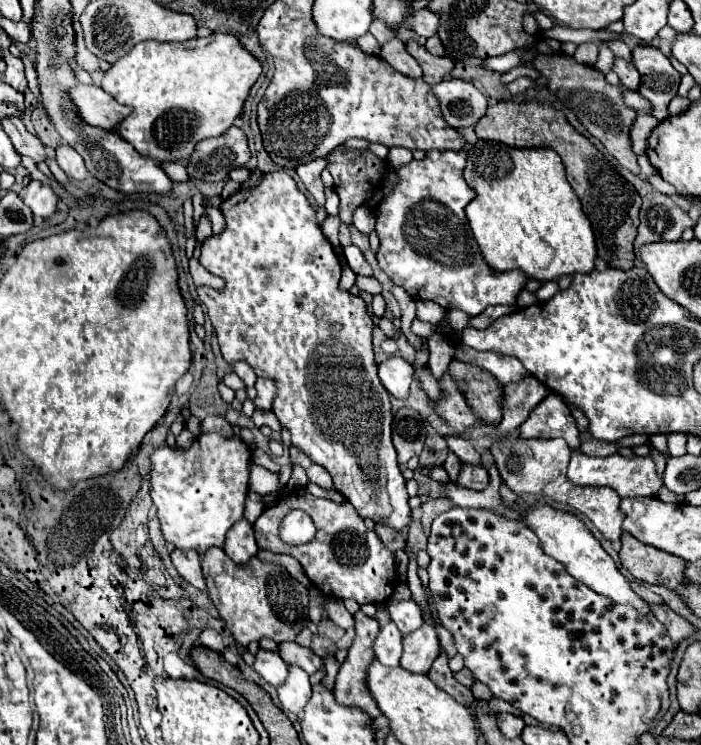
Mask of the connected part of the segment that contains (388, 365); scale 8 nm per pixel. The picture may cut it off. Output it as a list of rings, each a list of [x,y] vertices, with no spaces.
[[[388,357],[378,365],[378,375],[388,389],[388,393],[396,399],[406,399],[410,393],[414,367],[406,363],[402,357]]]

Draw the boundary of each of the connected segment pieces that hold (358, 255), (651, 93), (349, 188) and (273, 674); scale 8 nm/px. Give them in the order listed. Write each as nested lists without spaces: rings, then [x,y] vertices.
[[[350,245],[344,249],[344,257],[348,261],[348,267],[358,273],[358,275],[372,275],[372,267],[370,263],[364,259],[362,251],[356,247],[356,245]]]
[[[638,45],[632,49],[632,63],[642,75],[638,93],[650,101],[652,115],[656,119],[668,117],[668,103],[676,95],[680,85],[680,73],[672,67],[668,57],[650,45]]]
[[[344,145],[336,147],[330,155],[328,155],[328,165],[326,169],[332,173],[334,177],[334,191],[340,197],[340,209],[338,209],[338,217],[342,223],[350,225],[352,223],[352,215],[354,211],[366,203],[366,195],[374,193],[380,187],[380,179],[382,179],[382,169],[384,169],[384,161],[380,157],[376,157],[370,149],[348,149]]]
[[[258,649],[256,653],[256,661],[254,661],[254,671],[258,671],[268,683],[272,683],[274,687],[278,687],[284,679],[286,679],[286,671],[288,665],[280,659],[280,655],[276,651],[266,651],[266,649]]]

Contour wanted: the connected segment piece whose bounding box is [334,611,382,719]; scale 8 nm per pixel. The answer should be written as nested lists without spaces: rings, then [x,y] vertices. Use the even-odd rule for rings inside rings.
[[[356,611],[354,613],[354,621],[356,621],[356,637],[354,637],[354,643],[352,647],[348,649],[348,657],[346,661],[342,663],[340,671],[338,671],[338,677],[336,677],[336,685],[334,685],[334,693],[336,693],[336,701],[340,705],[348,705],[348,707],[360,707],[362,711],[370,713],[374,719],[382,715],[382,711],[378,709],[374,697],[370,695],[368,691],[368,685],[366,685],[366,677],[368,677],[368,665],[374,661],[374,651],[372,651],[372,643],[378,635],[378,623],[376,619],[370,619],[366,617],[362,611]]]

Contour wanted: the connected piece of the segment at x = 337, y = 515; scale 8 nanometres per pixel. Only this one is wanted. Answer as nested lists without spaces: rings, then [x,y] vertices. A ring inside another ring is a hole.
[[[308,491],[292,493],[280,499],[274,507],[266,509],[254,523],[258,547],[270,549],[272,553],[286,553],[300,561],[308,579],[328,597],[338,599],[354,599],[360,605],[364,603],[384,603],[390,599],[398,585],[394,553],[384,547],[378,535],[364,527],[364,519],[356,513],[352,503],[334,503],[330,499],[320,499],[310,495]],[[300,507],[310,515],[316,527],[316,535],[312,541],[304,545],[288,545],[280,539],[280,523],[282,519]]]

